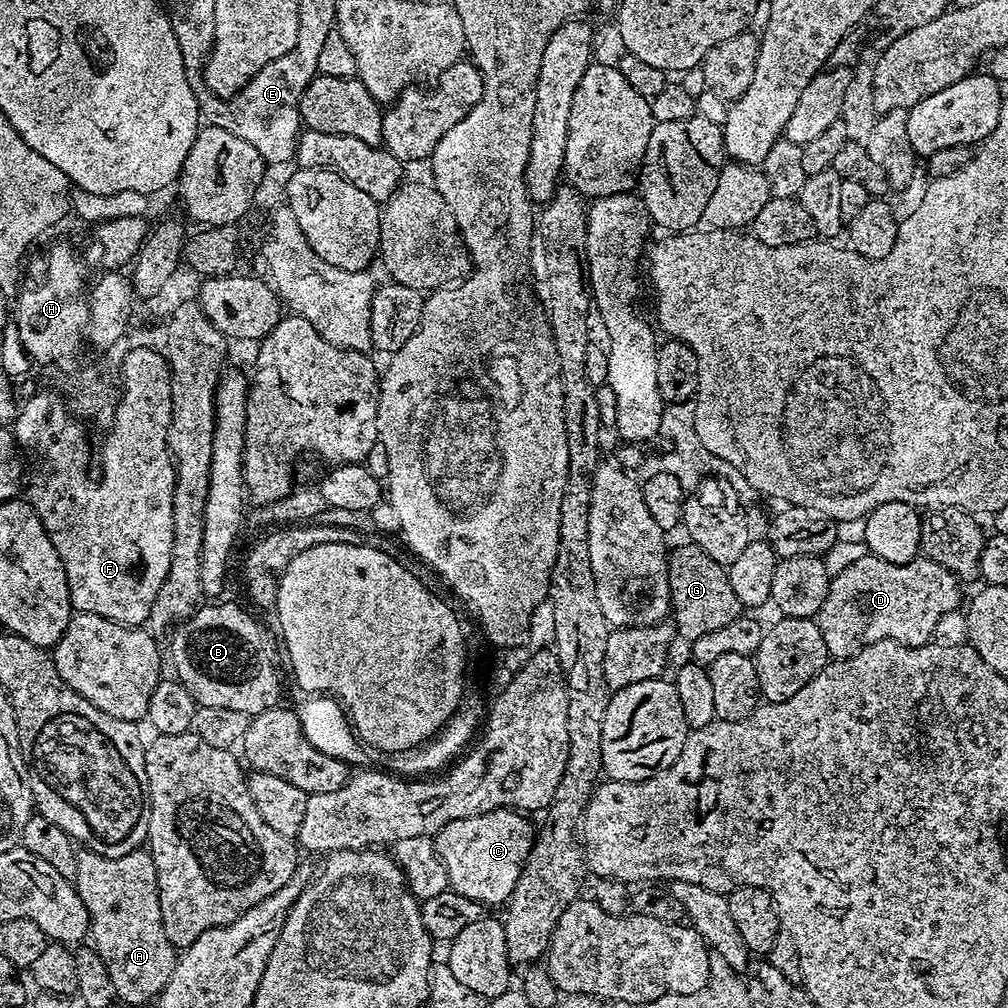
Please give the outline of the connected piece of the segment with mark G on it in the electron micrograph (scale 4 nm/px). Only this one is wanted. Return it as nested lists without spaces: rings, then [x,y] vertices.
[[[691,542],[683,543],[684,544],[678,545],[677,548],[675,545],[668,554],[668,577],[670,578],[670,594],[672,595],[672,599],[670,601],[670,616],[674,621],[675,635],[679,637],[679,639],[681,636],[685,642],[691,642],[693,640],[697,640],[698,638],[702,638],[702,634],[710,634],[710,630],[722,630],[722,626],[730,626],[730,622],[734,622],[741,616],[742,605],[738,602],[738,594],[734,594],[734,586],[730,586],[730,578],[728,577],[727,567],[723,564],[719,564],[718,562],[714,562],[714,558],[710,558],[710,554],[703,552],[697,544],[693,544]]]

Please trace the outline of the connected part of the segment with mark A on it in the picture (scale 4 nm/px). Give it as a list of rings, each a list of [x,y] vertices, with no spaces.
[[[138,847],[130,854],[122,854],[122,858],[106,858],[87,850],[77,851],[74,883],[88,907],[90,940],[102,962],[106,962],[117,1001],[125,1000],[128,1004],[155,1001],[170,982],[170,974],[174,974],[178,949],[166,938],[151,852]]]

